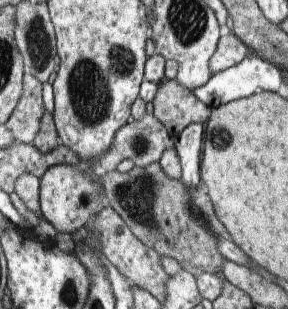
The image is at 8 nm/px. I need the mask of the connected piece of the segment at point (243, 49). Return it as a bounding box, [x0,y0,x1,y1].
[210,33,248,74]

